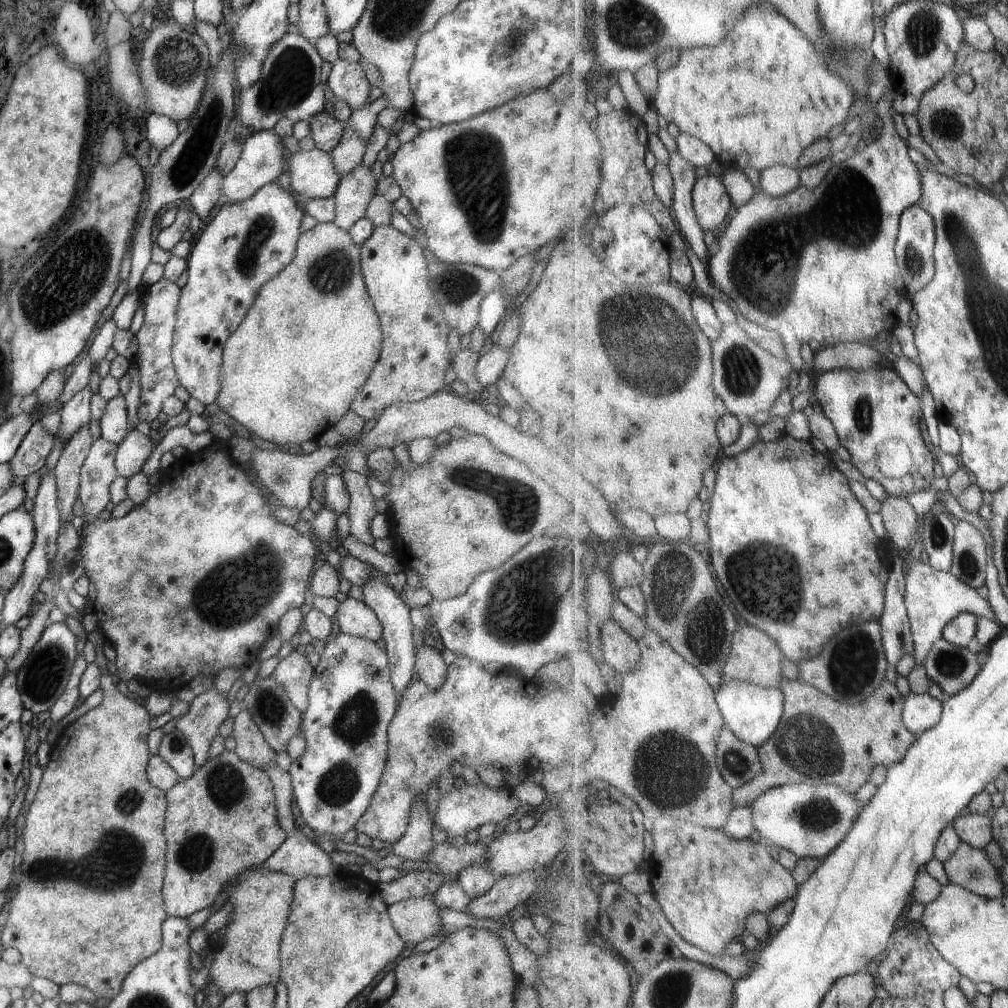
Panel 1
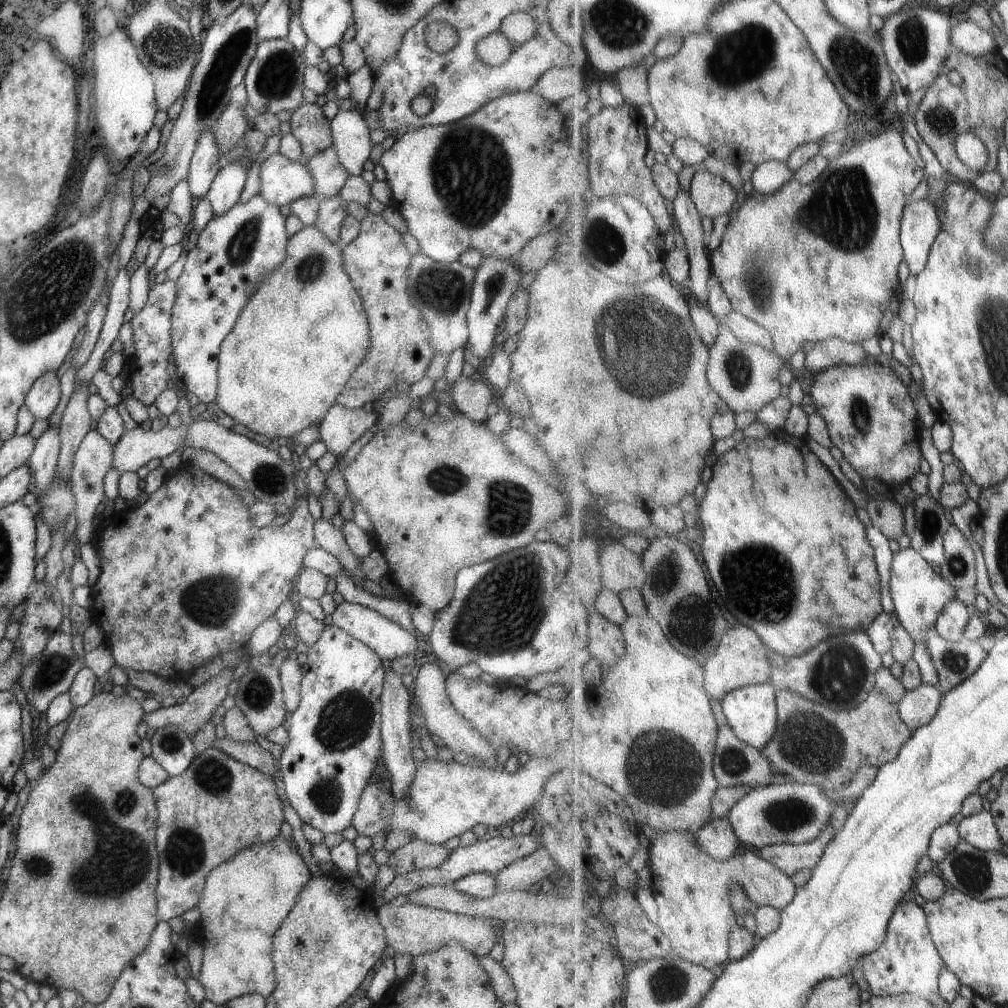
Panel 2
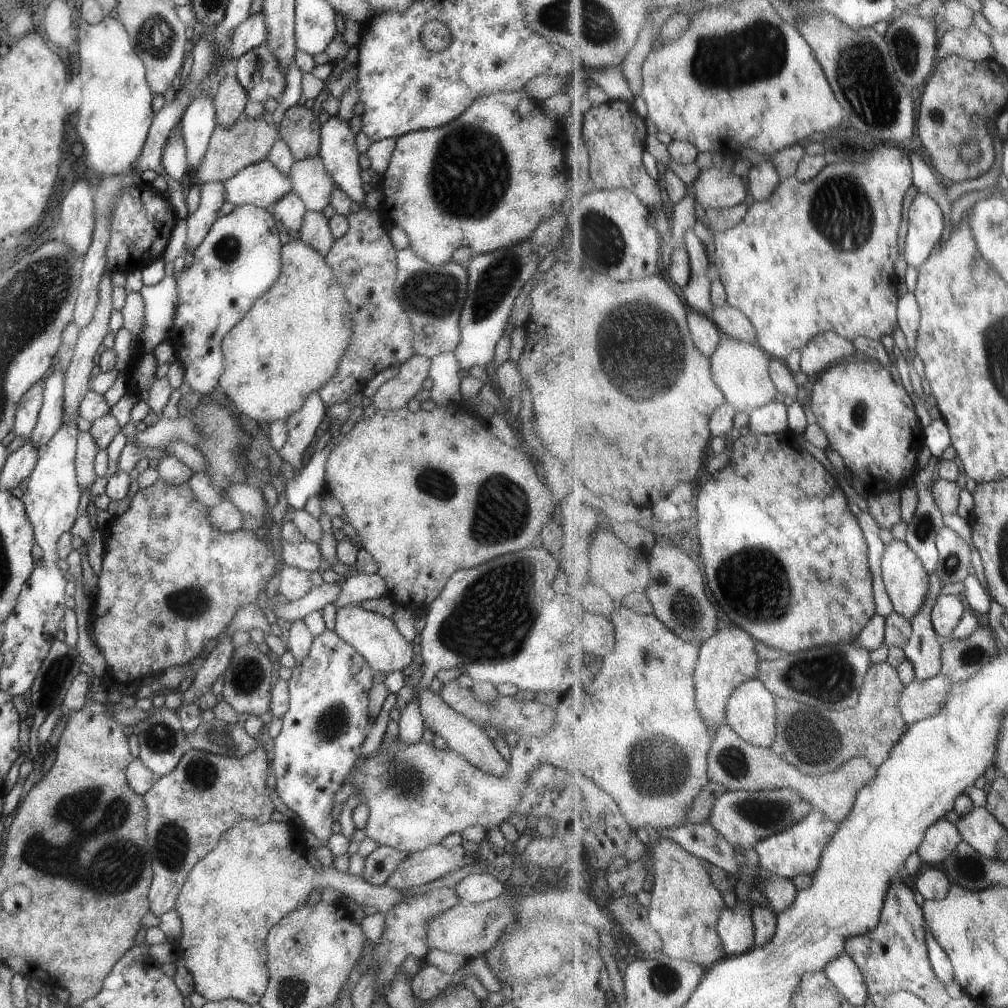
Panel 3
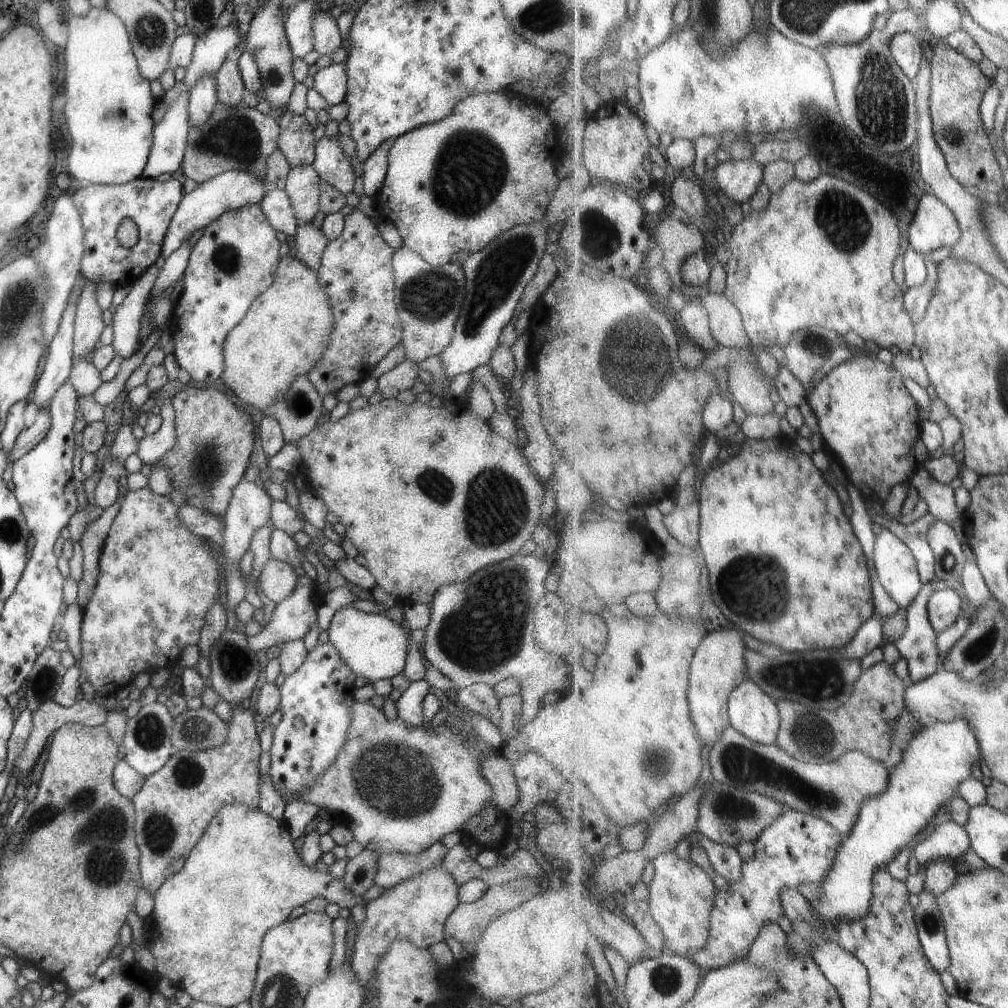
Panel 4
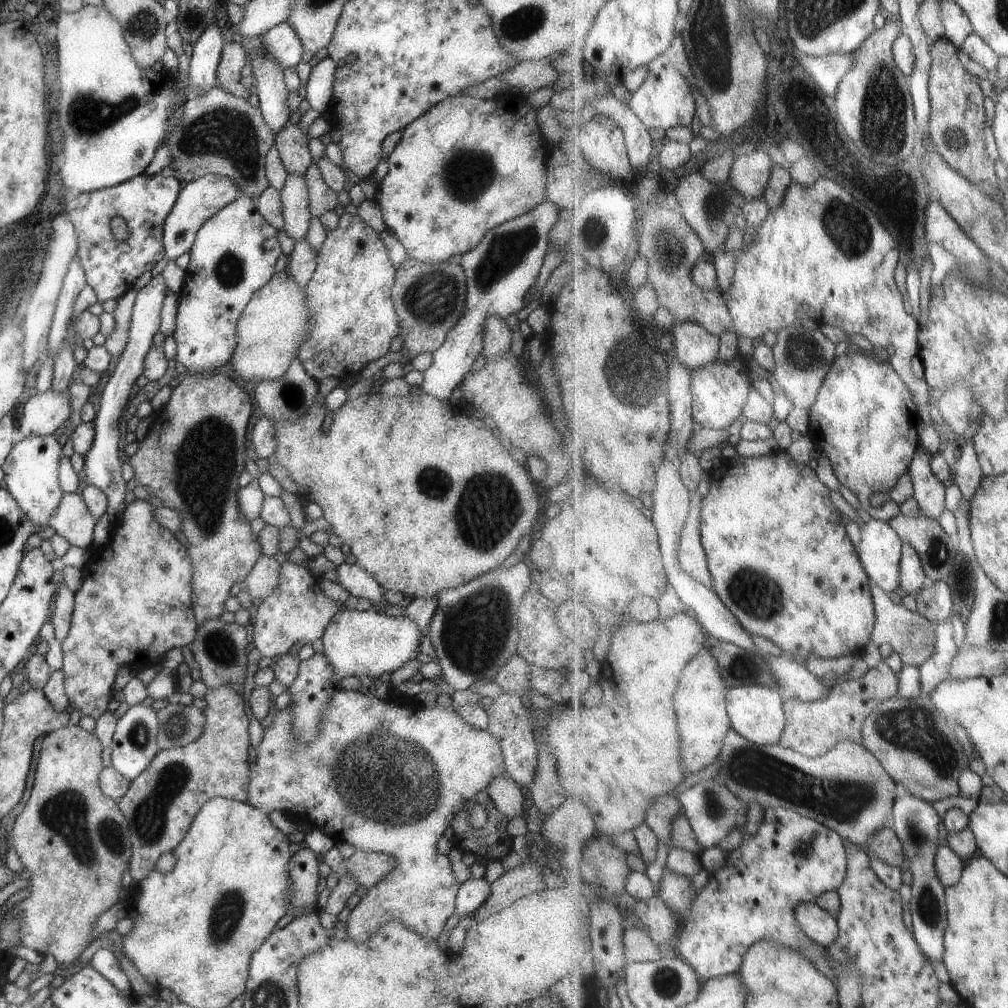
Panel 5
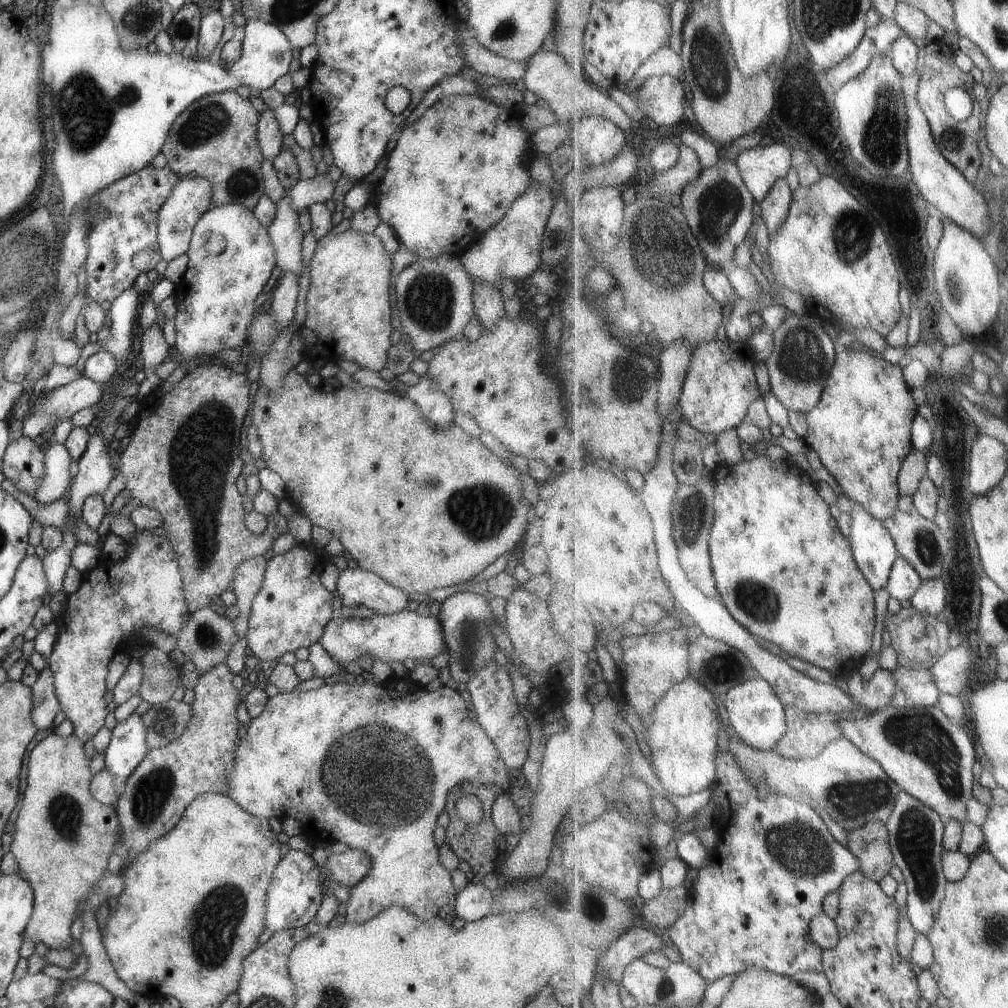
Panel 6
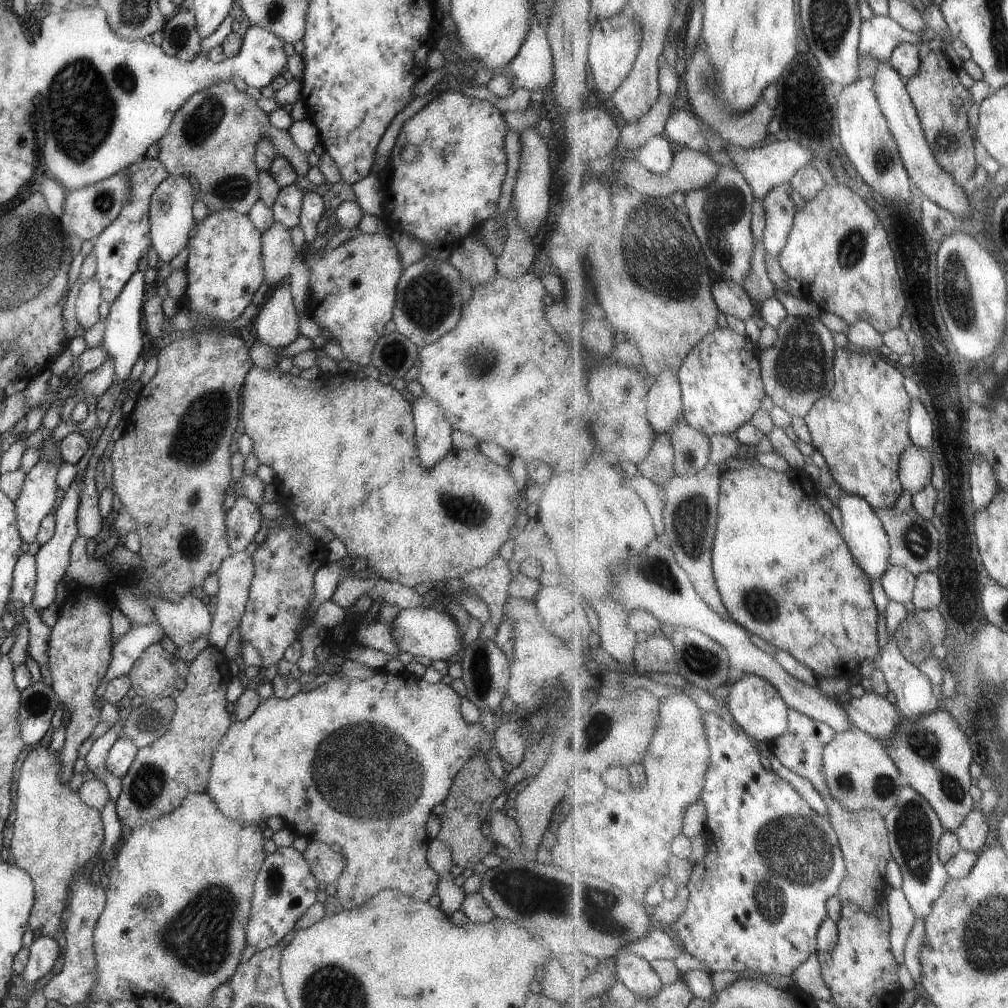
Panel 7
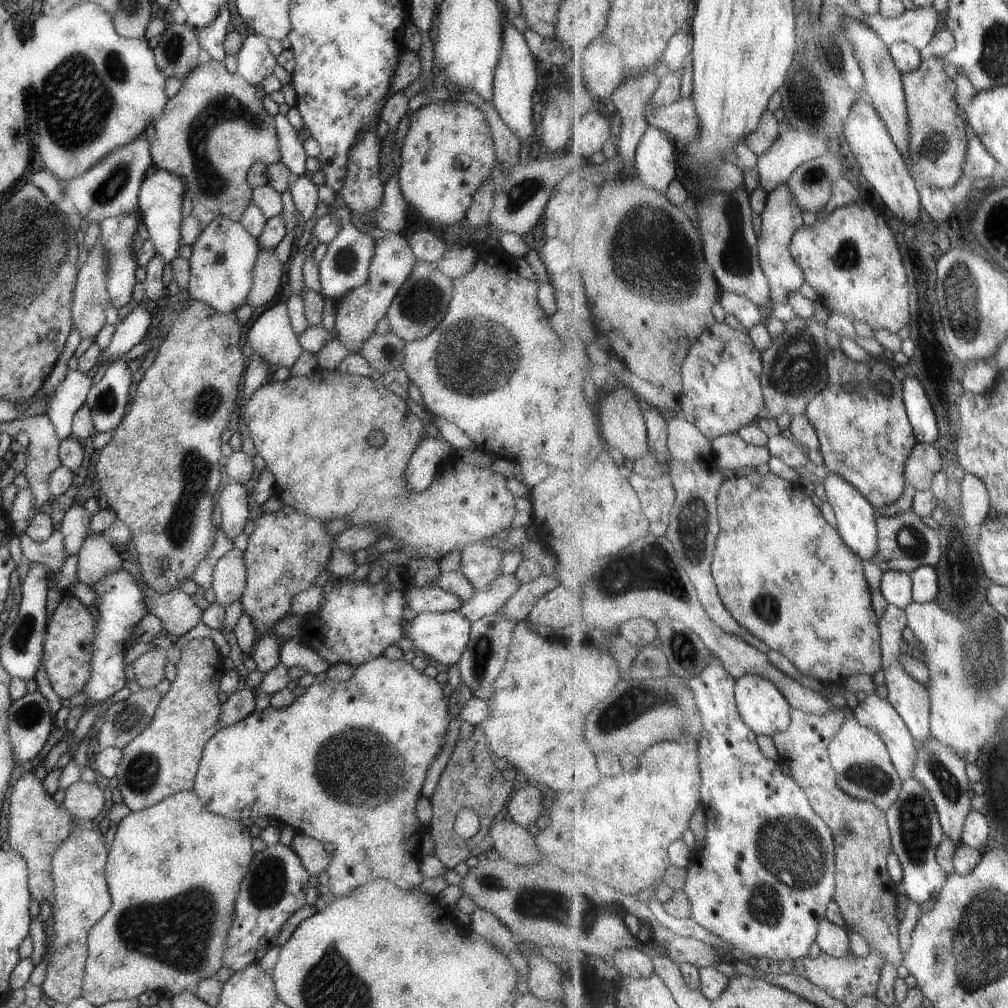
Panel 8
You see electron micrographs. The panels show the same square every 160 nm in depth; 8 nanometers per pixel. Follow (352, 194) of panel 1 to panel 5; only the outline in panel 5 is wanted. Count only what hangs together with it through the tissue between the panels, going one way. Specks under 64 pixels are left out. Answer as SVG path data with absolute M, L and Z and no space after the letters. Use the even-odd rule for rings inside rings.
M304 238L296 240L292 251L287 255L285 270L300 287L305 287L311 278L317 255L318 252Z

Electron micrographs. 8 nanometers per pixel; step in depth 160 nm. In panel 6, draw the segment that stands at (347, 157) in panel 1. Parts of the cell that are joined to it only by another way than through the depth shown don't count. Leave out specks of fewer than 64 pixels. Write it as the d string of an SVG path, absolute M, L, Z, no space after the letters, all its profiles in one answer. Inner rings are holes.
M285 194L275 206L274 219L266 229L274 248L276 265L282 274L291 271L299 277L303 271L300 253L303 234L298 223L298 214L292 209L290 198Z

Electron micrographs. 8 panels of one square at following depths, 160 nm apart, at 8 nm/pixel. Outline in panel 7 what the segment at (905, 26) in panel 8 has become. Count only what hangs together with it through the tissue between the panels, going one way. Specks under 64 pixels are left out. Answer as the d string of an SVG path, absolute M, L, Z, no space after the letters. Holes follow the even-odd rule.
M890 14L874 15L861 27L860 62L889 63L894 50L903 43L921 42L921 33L903 28Z

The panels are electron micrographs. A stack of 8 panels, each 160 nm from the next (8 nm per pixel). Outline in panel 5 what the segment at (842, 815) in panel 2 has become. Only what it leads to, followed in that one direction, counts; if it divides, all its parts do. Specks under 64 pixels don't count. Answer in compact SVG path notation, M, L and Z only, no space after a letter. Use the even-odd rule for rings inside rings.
M785 807L764 810L757 832L745 839L737 850L729 852L729 866L725 866L725 870L719 874L711 873L710 881L698 894L692 910L692 920L688 923L686 932L679 936L680 954L701 978L709 980L739 974L745 953L756 942L773 939L784 947L799 949L831 982L835 982L835 974L826 962L824 952L799 926L795 910L800 902L814 903L815 896L829 890L838 890L844 884L848 876L848 853L844 841L836 830L831 830L818 820L797 814L797 811Z

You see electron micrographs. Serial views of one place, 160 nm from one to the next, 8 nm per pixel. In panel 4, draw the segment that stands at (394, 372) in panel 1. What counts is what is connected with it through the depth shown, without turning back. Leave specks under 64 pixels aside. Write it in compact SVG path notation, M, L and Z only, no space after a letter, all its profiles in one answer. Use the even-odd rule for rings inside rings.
M354 208L350 214L344 216L341 234L325 245L320 265L316 270L319 284L327 295L333 317L329 344L315 366L306 374L321 398L329 393L335 395L345 384L358 384L369 377L377 362L402 340L402 324L394 303L394 276L391 266L394 248L381 239L376 228L377 221Z

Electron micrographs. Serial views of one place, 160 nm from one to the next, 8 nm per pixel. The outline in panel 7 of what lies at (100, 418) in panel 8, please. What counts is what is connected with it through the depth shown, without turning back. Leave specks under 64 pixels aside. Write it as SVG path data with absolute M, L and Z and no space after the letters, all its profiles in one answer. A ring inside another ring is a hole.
M135 271L129 280L123 285L121 292L113 299L110 304L108 314L103 319L104 331L100 346L105 349L114 368L114 380L124 381L135 361L143 350L141 343L141 318L143 295L149 286L143 281L143 271Z

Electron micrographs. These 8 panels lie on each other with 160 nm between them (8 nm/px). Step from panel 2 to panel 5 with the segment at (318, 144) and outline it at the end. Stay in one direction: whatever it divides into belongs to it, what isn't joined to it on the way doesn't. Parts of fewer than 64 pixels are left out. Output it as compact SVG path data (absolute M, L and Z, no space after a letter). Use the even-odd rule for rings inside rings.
M285 123L275 134L273 146L288 174L303 175L312 158L307 149L309 138L297 123Z

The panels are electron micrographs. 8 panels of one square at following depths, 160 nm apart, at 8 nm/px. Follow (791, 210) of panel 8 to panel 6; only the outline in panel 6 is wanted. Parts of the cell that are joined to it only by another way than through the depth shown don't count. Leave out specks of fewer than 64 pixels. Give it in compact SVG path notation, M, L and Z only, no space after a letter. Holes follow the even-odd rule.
M781 178L773 186L764 202L760 203L762 218L765 220L770 234L777 233L784 227L784 223L788 221L792 203L791 188L789 188L787 180Z

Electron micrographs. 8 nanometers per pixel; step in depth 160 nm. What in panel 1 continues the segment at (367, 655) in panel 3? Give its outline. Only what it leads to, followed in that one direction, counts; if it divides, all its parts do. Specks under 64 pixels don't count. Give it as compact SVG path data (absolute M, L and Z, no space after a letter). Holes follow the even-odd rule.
M348 596L340 597L335 620L339 632L375 642L382 637L382 626L377 615L363 601Z

